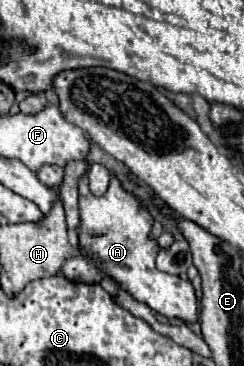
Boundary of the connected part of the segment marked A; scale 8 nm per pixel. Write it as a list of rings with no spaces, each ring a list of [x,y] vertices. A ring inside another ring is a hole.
[[[85,175],[79,179],[79,217],[79,247],[83,253],[89,253],[95,259],[107,277],[113,277],[121,289],[129,291],[137,301],[149,305],[167,319],[177,317],[185,323],[197,321],[197,297],[193,285],[177,275],[161,273],[155,267],[159,247],[157,241],[149,239],[153,219],[145,207],[141,207],[139,199],[127,193],[115,177],[111,179],[107,193],[101,197],[95,197],[89,191],[89,181]]]

